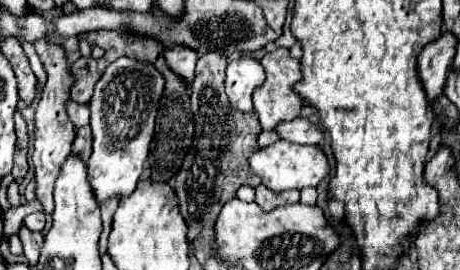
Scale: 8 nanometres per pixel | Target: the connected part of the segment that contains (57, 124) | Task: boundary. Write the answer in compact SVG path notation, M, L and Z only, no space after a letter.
M40 39L34 43L36 53L44 65L44 71L48 75L48 81L44 85L40 103L36 107L36 119L34 119L34 153L32 153L32 161L36 167L36 195L38 199L44 203L44 213L52 213L54 211L54 199L52 199L52 191L54 191L54 181L58 177L58 171L64 163L64 159L68 157L68 151L72 147L74 141L74 125L68 119L66 113L66 99L70 97L70 87L72 87L72 75L66 69L66 59L64 59L64 51L60 45L52 43L50 39Z

